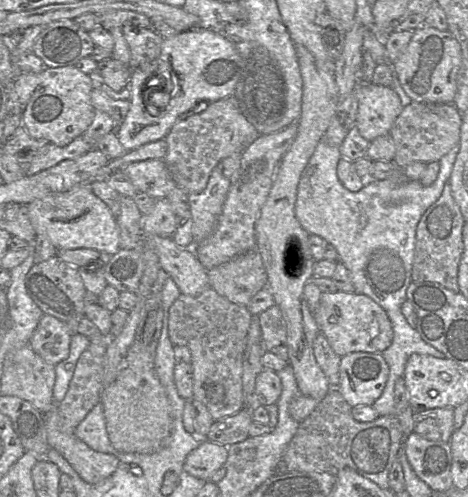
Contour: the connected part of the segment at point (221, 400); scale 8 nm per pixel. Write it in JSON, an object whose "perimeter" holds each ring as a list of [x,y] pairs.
{"perimeter":[[[211,286],[197,296],[180,294],[169,310],[169,338],[174,346],[186,346],[191,352],[193,399],[203,403],[214,421],[226,418],[244,407],[243,354],[253,315],[238,304],[219,295]]]}

